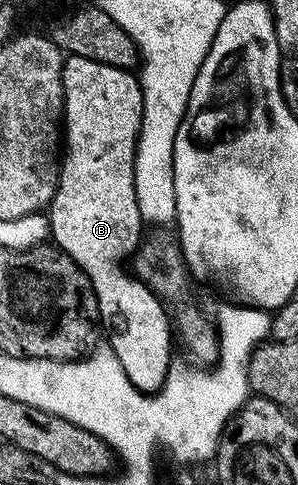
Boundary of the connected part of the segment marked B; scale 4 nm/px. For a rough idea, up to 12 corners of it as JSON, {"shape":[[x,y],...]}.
{"shape":[[64,60],[50,239],[86,273],[116,365],[155,393],[169,308],[124,268],[143,98]]}

